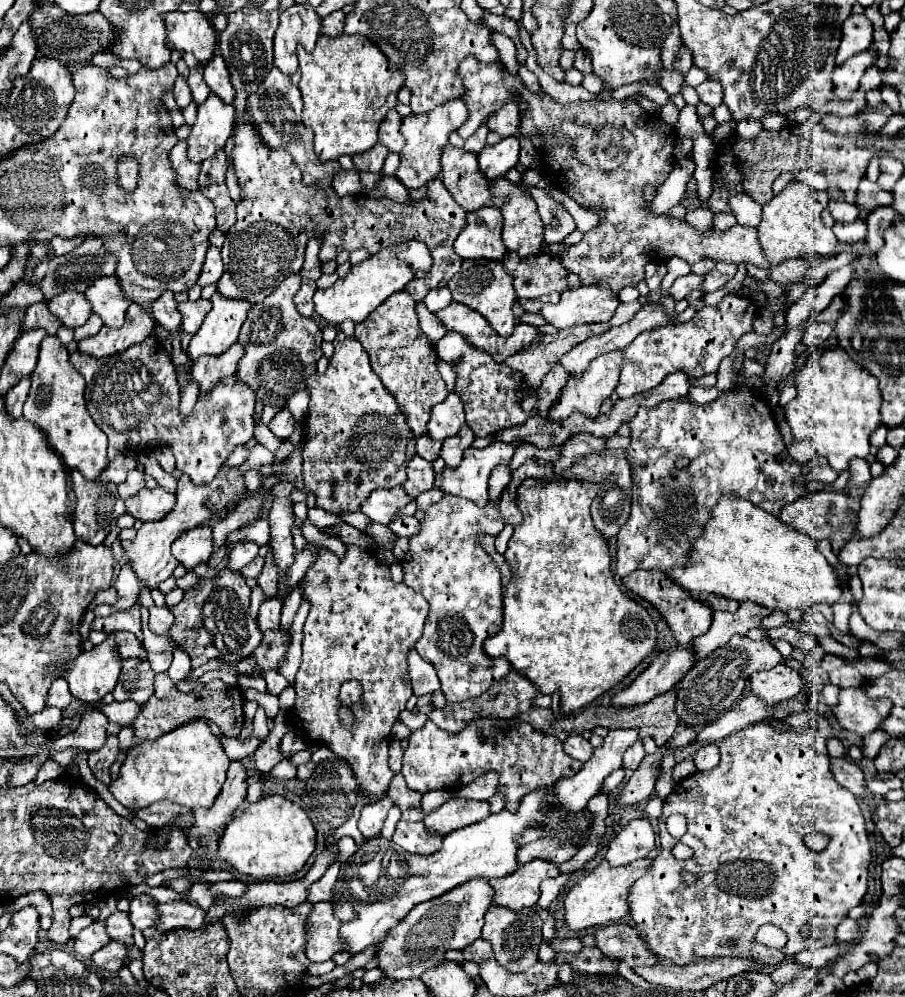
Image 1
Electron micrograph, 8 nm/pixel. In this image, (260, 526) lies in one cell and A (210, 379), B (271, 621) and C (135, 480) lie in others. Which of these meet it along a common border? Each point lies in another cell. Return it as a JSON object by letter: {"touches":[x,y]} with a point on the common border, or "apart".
{"A":"apart","B":"apart","C":"apart"}

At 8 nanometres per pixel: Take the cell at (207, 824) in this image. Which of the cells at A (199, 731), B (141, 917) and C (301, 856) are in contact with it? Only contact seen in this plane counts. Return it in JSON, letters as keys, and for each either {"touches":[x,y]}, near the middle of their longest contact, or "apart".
{"A":{"touches":[220,791]},"B":"apart","C":{"touches":[227,822]}}

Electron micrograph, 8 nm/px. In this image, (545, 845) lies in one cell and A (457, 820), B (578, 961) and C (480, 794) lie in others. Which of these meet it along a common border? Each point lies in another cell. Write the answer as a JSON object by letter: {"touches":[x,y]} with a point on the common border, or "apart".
{"A":"apart","B":"apart","C":"apart"}

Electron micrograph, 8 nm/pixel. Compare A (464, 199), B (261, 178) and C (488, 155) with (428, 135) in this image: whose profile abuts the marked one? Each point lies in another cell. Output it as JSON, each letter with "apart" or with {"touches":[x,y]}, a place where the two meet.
{"A":{"touches":[439,159]},"B":{"touches":[429,180]},"C":"apart"}

